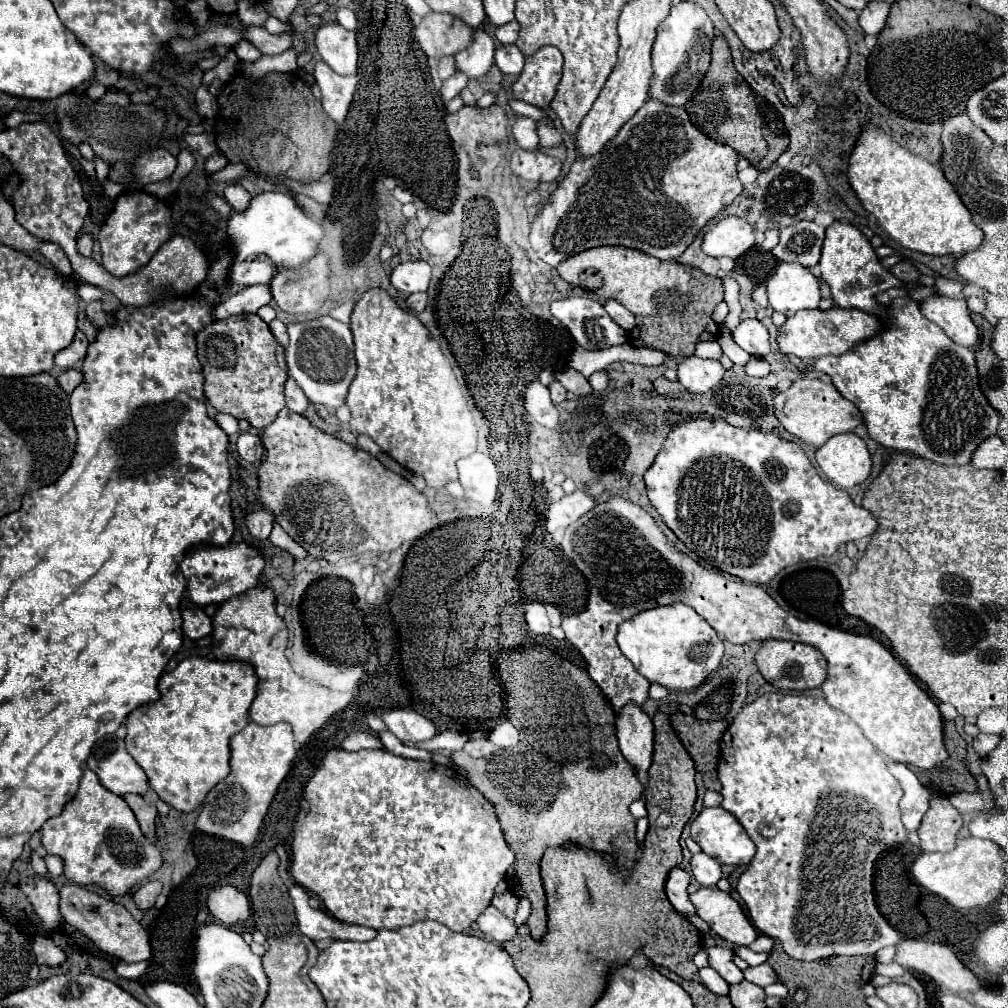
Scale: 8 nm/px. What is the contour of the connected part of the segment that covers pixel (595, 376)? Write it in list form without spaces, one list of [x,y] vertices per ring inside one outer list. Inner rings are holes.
[[[606,371],[592,373],[592,375],[588,377],[588,381],[590,381],[590,385],[592,385],[595,392],[602,392],[606,390],[606,387],[609,385],[609,378],[608,375],[606,375]]]

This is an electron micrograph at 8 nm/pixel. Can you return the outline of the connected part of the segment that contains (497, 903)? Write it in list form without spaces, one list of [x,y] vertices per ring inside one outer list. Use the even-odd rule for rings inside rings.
[[[506,891],[504,895],[498,895],[498,897],[494,897],[492,899],[492,905],[500,911],[500,913],[504,913],[506,917],[510,917],[510,919],[514,919],[514,915],[516,915],[516,905],[518,905],[518,897],[514,895],[514,893],[510,893],[510,891]]]

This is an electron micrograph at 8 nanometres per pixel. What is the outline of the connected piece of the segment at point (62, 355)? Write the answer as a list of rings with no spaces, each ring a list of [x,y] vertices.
[[[76,331],[74,341],[66,349],[56,353],[56,367],[60,367],[60,369],[78,367],[86,355],[86,349],[88,349],[88,339],[84,337],[82,331]]]

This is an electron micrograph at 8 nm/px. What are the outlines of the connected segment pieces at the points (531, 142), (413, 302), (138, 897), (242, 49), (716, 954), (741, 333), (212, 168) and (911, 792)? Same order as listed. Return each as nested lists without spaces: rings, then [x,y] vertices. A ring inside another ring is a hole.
[[[520,117],[514,127],[512,135],[522,149],[538,149],[538,133],[536,133],[536,121],[530,117]]]
[[[414,293],[406,299],[406,305],[414,311],[414,313],[420,313],[424,307],[426,307],[426,301],[428,301],[428,295],[426,293]]]
[[[148,881],[144,883],[136,893],[134,893],[134,903],[140,907],[140,909],[150,909],[156,901],[156,897],[162,893],[162,883],[160,881]]]
[[[241,40],[237,43],[234,47],[234,51],[236,51],[238,59],[240,59],[240,61],[244,61],[244,63],[254,63],[254,61],[258,61],[258,59],[260,59],[260,55],[262,55],[254,45],[245,40]]]
[[[710,947],[706,949],[708,951],[708,957],[710,957],[710,967],[716,969],[730,985],[734,983],[740,983],[744,981],[744,975],[742,971],[734,965],[732,961],[732,951],[730,949],[724,949],[724,947]]]
[[[746,319],[746,321],[742,321],[734,329],[732,337],[734,337],[734,341],[744,351],[748,351],[754,357],[766,357],[766,353],[770,351],[768,331],[766,331],[766,327],[758,319]]]
[[[214,151],[214,153],[208,157],[208,161],[206,161],[206,171],[212,175],[212,173],[220,171],[222,167],[226,167],[226,163],[228,163],[226,155],[224,155],[222,151]]]
[[[904,775],[900,777],[904,797],[900,799],[900,811],[902,811],[902,823],[908,831],[916,831],[924,813],[928,811],[930,791],[916,779],[916,775]]]

